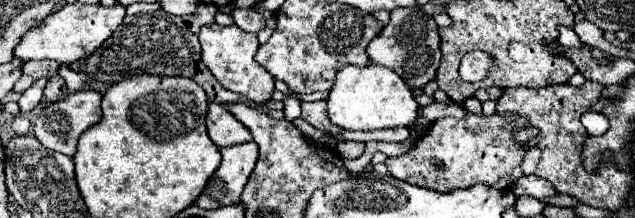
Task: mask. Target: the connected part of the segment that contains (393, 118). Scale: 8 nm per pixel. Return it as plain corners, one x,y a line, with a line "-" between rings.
345,66
335,76
335,84
327,96
327,116
331,124
343,130
385,130
409,126
417,114
419,106
413,98
413,92
393,70
385,66

